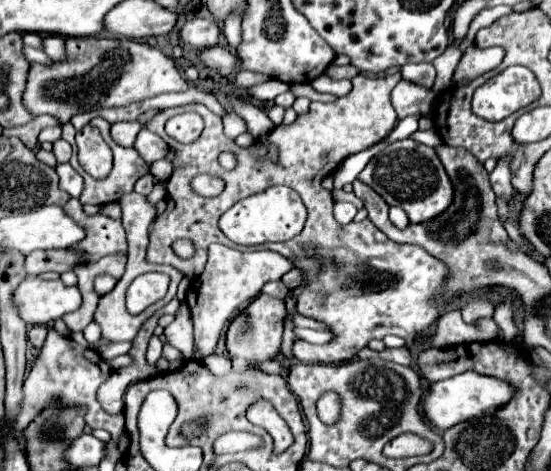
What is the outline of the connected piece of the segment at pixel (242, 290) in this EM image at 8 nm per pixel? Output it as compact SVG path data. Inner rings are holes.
M223 244L209 246L209 260L207 260L205 272L191 284L189 294L185 298L187 306L191 310L191 318L193 318L193 340L195 340L193 356L197 360L201 360L201 358L207 358L209 354L213 354L227 320L237 310L241 310L247 302L257 298L261 294L263 284L279 280L291 268L293 268L293 264L287 258L283 258L281 254L271 252L271 250L239 252L239 250L227 248Z

